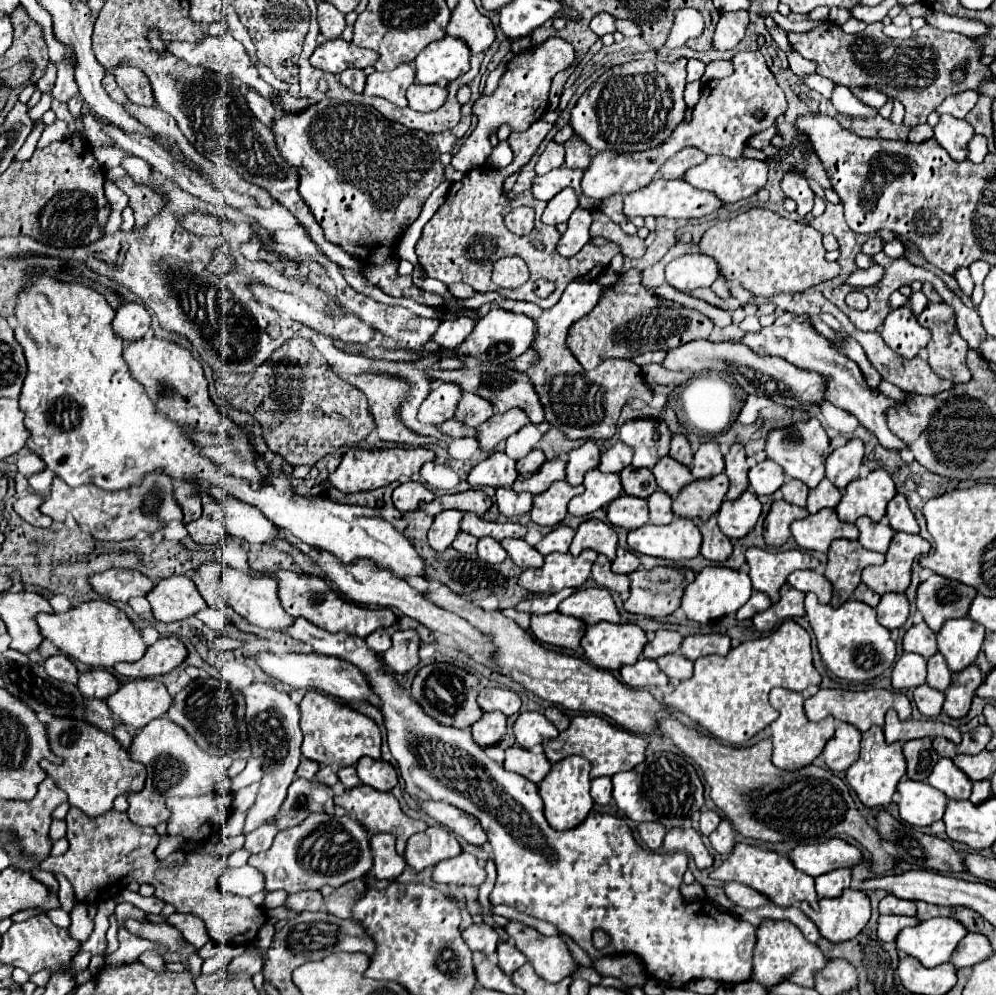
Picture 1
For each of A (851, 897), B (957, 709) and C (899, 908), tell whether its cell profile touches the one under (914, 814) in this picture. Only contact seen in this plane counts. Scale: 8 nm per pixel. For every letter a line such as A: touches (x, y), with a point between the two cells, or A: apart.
A: apart
B: apart
C: apart

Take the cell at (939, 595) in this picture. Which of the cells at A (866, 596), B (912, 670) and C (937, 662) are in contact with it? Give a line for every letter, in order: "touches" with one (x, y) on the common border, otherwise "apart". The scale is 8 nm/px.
A: apart
B: apart
C: apart

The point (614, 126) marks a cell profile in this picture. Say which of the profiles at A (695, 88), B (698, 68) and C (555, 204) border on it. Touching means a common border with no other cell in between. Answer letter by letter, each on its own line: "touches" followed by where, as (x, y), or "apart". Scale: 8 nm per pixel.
A: touches (683, 96)
B: touches (686, 70)
C: apart

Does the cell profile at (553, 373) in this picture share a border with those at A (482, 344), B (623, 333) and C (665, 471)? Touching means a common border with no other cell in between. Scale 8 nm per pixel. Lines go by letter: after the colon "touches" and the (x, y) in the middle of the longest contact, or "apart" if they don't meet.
A: touches (522, 314)
B: touches (574, 354)
C: apart

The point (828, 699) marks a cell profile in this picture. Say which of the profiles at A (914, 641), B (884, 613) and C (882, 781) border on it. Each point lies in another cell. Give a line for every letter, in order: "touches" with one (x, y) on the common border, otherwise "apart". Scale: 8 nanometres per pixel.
A: apart
B: apart
C: touches (873, 726)

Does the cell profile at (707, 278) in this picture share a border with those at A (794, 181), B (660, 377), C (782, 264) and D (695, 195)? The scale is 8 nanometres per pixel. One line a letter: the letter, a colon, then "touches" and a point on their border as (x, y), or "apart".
A: apart
B: apart
C: touches (713, 258)
D: apart

